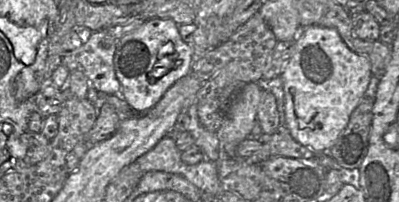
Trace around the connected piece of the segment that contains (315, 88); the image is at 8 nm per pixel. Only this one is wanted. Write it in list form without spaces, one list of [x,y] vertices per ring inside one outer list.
[[[313,25],[302,29],[295,39],[295,50],[280,75],[283,82],[285,125],[291,136],[314,151],[330,150],[347,126],[354,109],[365,96],[372,77],[366,56],[350,50],[335,28]]]

